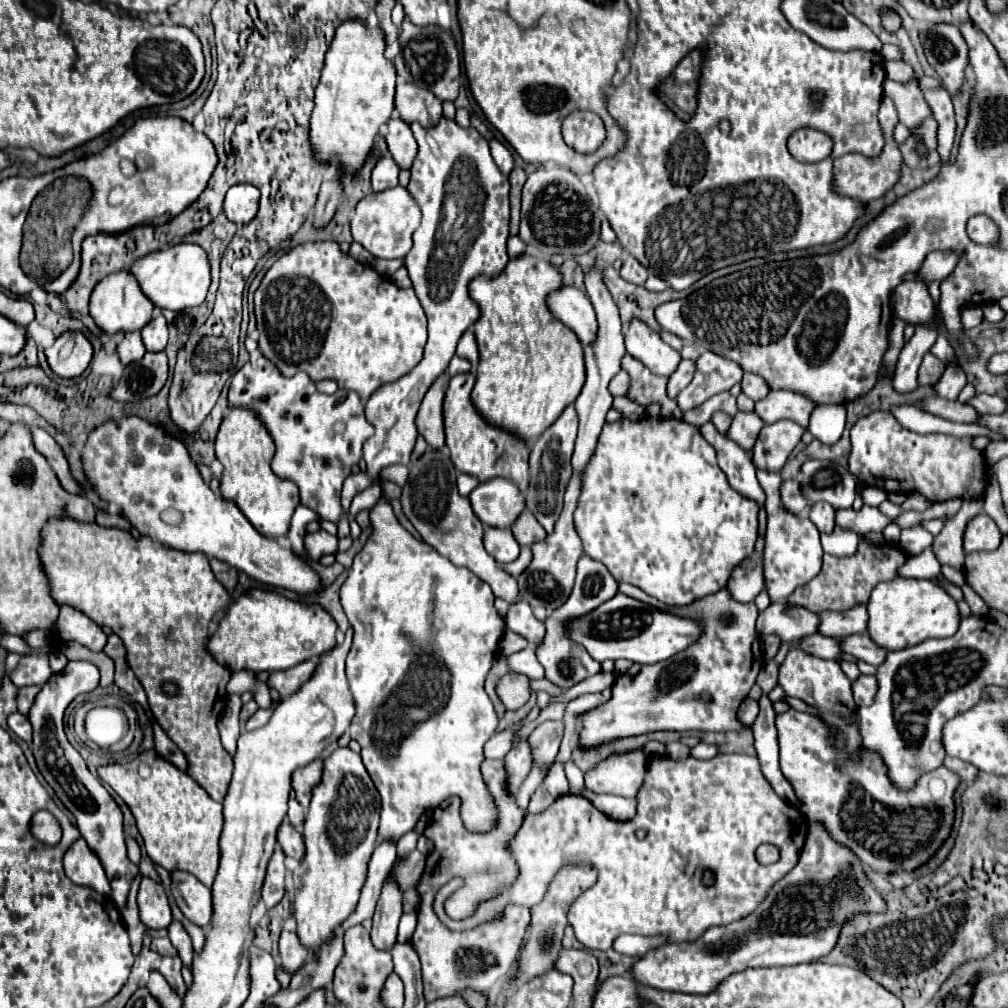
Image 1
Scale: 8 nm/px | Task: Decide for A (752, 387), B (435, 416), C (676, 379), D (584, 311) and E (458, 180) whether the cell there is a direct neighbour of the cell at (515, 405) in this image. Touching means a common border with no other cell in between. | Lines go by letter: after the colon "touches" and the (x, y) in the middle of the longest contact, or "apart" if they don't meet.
A: apart
B: apart
C: apart
D: touches (560, 318)
E: touches (471, 281)

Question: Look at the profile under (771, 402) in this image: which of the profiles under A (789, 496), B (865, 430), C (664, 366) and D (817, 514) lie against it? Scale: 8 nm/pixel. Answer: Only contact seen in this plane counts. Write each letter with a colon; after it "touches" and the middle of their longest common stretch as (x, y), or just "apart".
A: apart
B: apart
C: apart
D: apart

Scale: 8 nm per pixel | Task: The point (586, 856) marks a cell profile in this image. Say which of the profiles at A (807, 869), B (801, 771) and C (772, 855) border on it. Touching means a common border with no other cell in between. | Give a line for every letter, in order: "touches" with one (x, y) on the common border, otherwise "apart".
A: touches (758, 906)
B: touches (803, 815)
C: touches (769, 863)

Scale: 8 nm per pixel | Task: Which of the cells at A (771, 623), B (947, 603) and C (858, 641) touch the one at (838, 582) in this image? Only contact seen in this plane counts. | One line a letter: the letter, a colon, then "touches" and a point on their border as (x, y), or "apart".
A: touches (803, 607)
B: touches (877, 584)
C: apart

